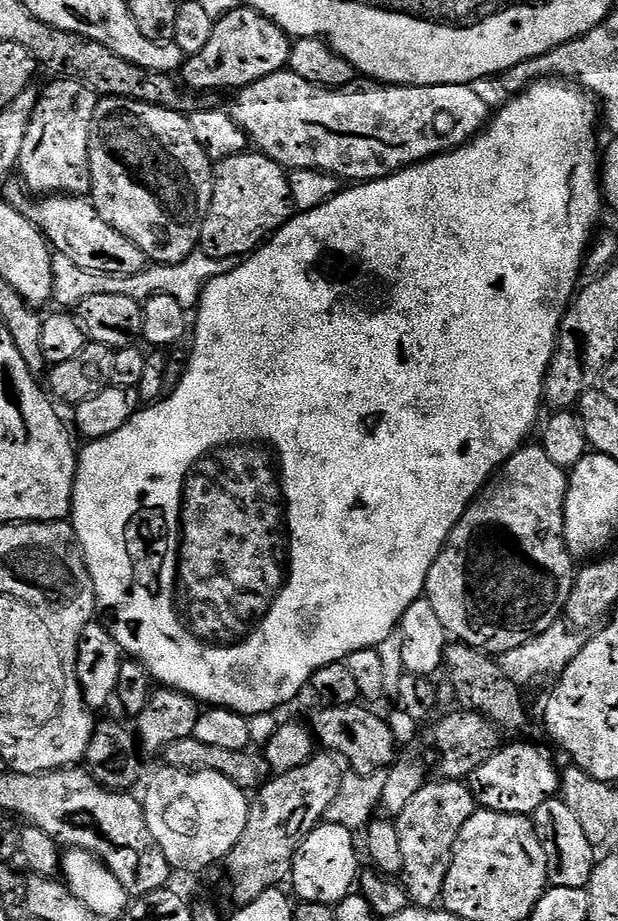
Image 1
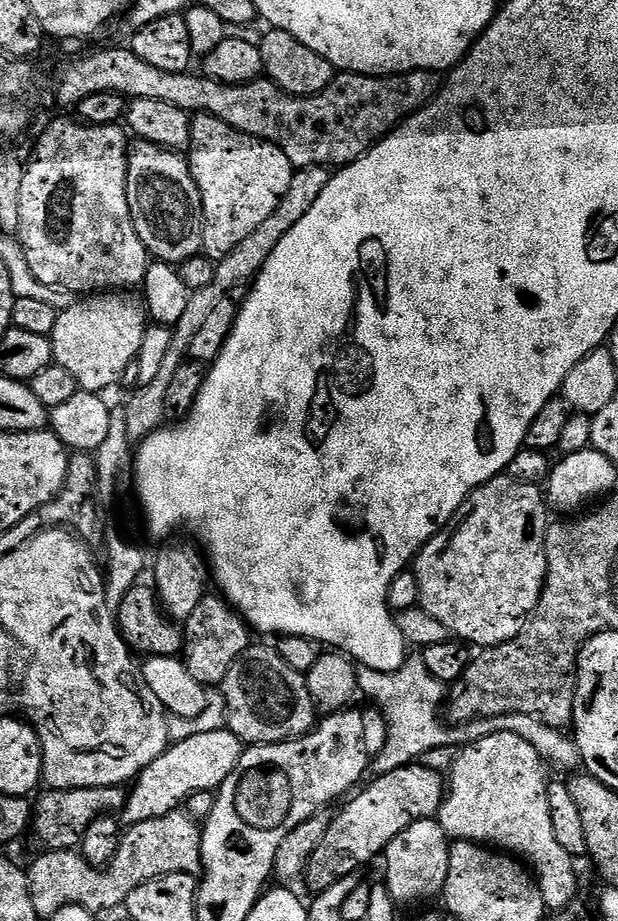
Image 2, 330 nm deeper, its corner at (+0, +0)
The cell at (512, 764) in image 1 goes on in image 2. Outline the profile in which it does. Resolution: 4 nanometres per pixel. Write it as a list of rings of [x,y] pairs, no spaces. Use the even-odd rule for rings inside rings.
[[[421,762],[408,764],[385,776],[376,776],[373,781],[369,788],[361,787],[347,801],[349,804],[340,813],[337,811],[333,815],[330,830],[326,830],[326,838],[322,838],[322,846],[314,850],[306,873],[306,881],[308,880],[313,893],[330,890],[330,886],[334,886],[334,882],[338,882],[343,876],[359,873],[361,871],[359,868],[366,867],[379,852],[381,855],[387,849],[388,844],[394,842],[394,838],[404,835],[404,831],[412,827],[413,820],[433,819],[439,813],[440,806],[446,797],[445,777],[441,773],[428,769]]]

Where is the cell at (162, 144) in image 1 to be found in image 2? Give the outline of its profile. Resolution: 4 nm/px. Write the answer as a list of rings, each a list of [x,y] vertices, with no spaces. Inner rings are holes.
[[[136,140],[128,150],[128,201],[134,230],[138,230],[138,238],[142,238],[156,260],[165,260],[167,264],[179,266],[191,256],[201,255],[204,247],[202,194],[198,190],[198,182],[194,182],[194,174],[187,159],[179,151]]]

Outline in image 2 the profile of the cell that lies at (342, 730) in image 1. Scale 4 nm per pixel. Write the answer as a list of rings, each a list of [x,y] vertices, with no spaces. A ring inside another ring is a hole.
[[[260,644],[257,646],[250,646],[247,650],[237,658],[234,662],[234,666],[230,666],[230,674],[226,674],[222,685],[223,696],[225,700],[225,710],[228,715],[227,729],[235,734],[238,739],[242,740],[245,745],[251,746],[253,744],[280,744],[284,740],[297,740],[300,736],[305,736],[308,732],[312,731],[318,723],[318,709],[316,704],[310,698],[310,690],[308,689],[308,681],[305,673],[294,670],[294,666],[288,665],[282,654],[276,652],[275,647]]]

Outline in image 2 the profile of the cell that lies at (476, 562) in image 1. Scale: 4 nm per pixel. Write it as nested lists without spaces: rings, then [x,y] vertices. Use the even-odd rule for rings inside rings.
[[[501,474],[492,480],[487,480],[481,488],[475,488],[464,499],[462,506],[451,522],[426,547],[420,550],[420,555],[414,561],[414,571],[420,587],[419,607],[424,608],[426,614],[434,614],[434,618],[438,618],[438,622],[442,622],[442,626],[446,626],[449,634],[469,646],[475,646],[477,649],[483,650],[497,648],[499,644],[510,642],[524,629],[532,613],[536,611],[540,595],[544,592],[544,579],[548,576],[548,563],[546,562],[546,534],[550,523],[548,512],[550,513],[550,505],[541,485],[538,484],[518,482],[513,476]]]

